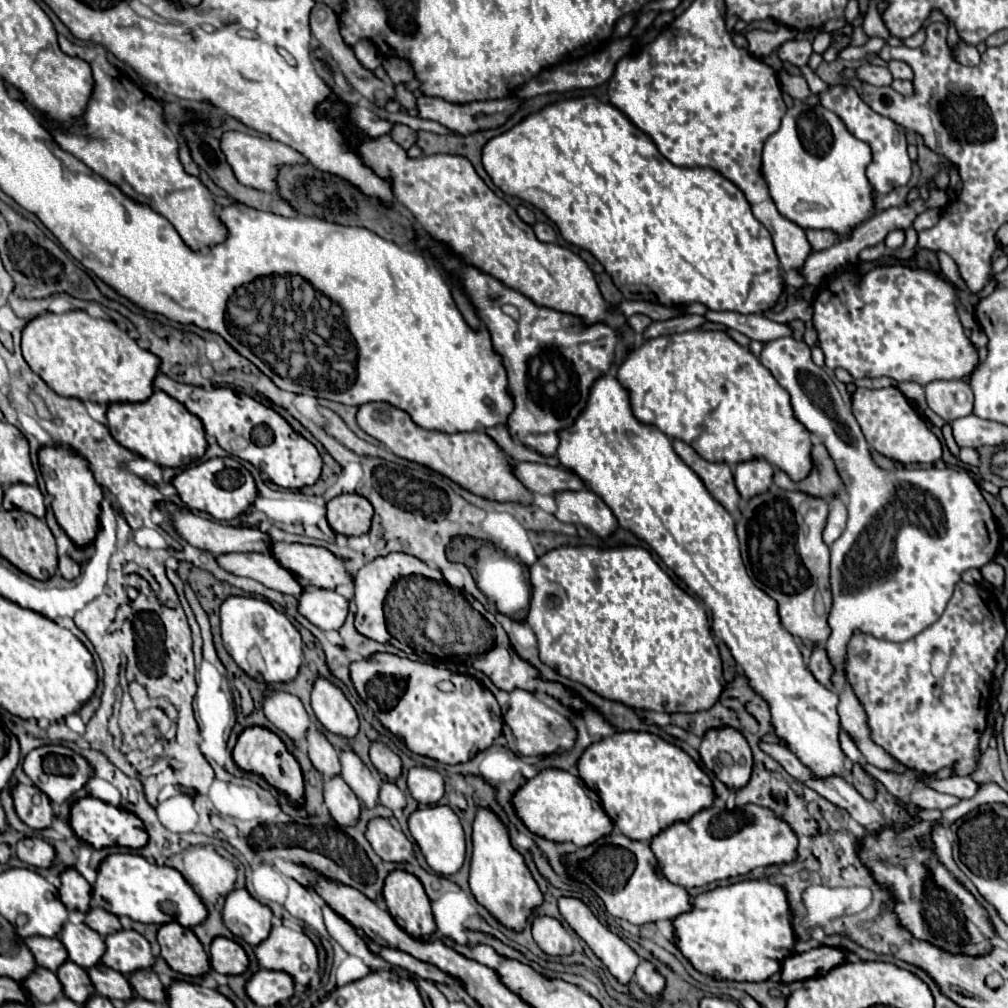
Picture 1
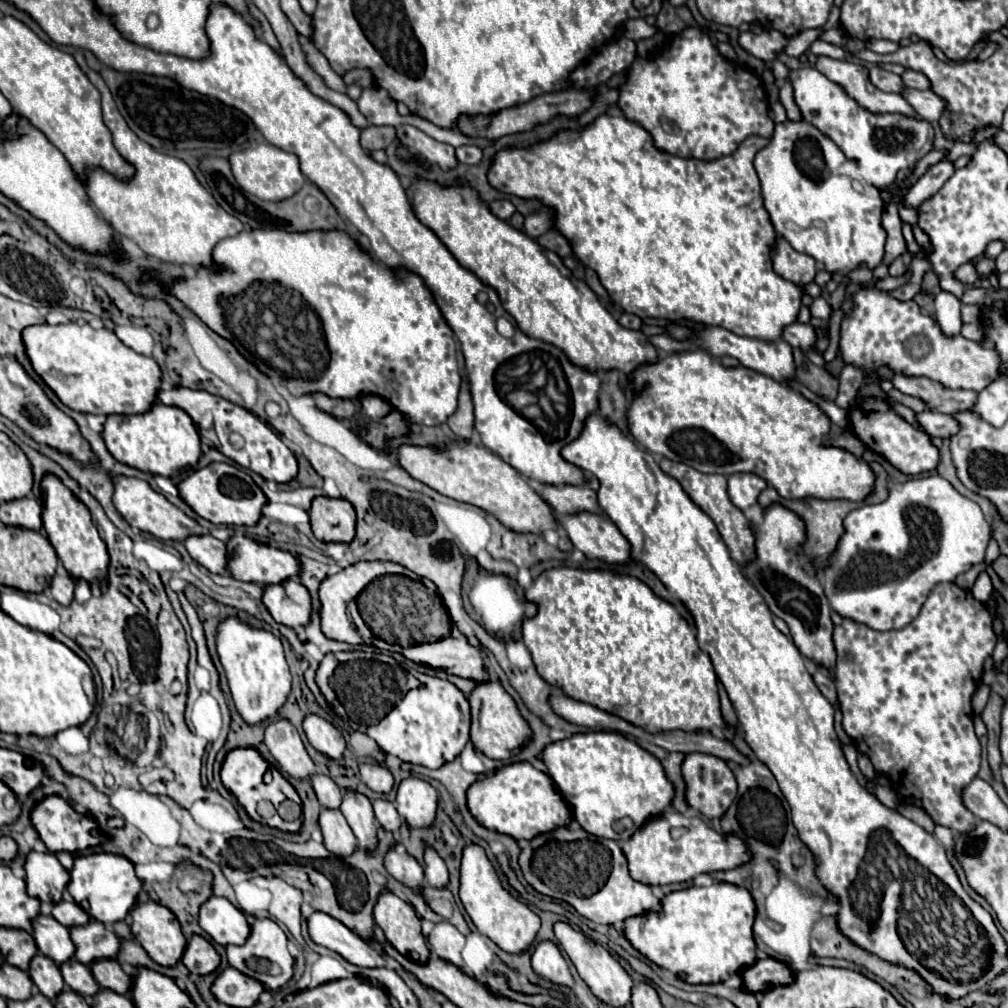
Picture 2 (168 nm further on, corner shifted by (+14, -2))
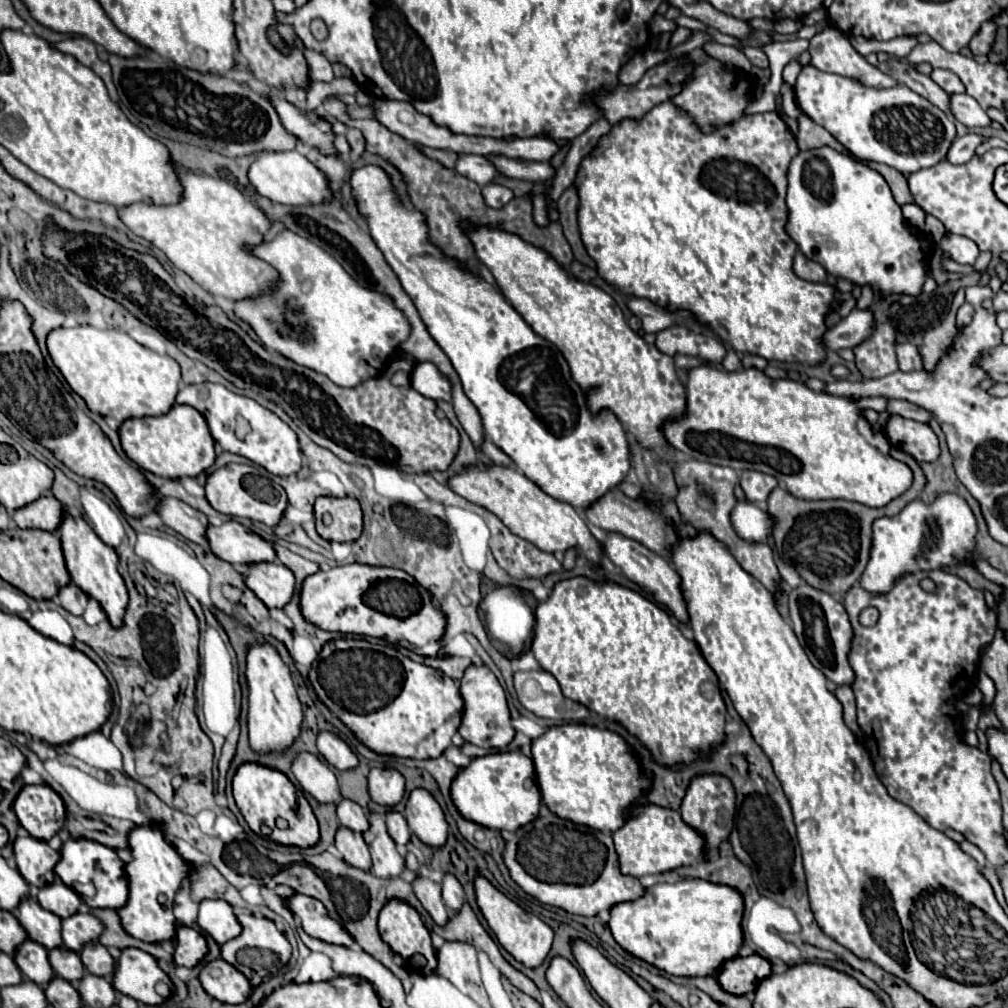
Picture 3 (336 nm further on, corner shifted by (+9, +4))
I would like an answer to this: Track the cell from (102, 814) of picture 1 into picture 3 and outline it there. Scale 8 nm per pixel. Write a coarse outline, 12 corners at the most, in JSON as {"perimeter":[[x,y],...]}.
{"perimeter":[[23,785],[19,825],[41,841],[61,829],[63,801],[49,785]]}

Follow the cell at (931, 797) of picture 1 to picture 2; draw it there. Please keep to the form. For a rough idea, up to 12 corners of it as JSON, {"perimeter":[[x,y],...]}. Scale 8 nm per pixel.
{"perimeter":[[935,824],[933,836],[946,849],[954,847],[951,829]]}

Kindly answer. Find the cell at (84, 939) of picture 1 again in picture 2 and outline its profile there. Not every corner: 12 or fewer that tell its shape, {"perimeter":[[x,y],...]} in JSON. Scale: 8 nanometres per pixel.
{"perimeter":[[54,917],[34,919],[34,939],[46,957],[66,963],[76,945]]}

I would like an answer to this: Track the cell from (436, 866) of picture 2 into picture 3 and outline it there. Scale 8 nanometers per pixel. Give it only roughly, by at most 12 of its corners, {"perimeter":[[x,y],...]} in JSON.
{"perimeter":[[445,875],[441,889],[447,909],[457,915],[465,901],[461,883]]}

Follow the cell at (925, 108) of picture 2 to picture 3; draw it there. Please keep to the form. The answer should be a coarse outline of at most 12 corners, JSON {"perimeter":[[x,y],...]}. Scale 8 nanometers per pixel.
{"perimeter":[[967,93],[951,95],[955,119],[989,127],[991,119]]}

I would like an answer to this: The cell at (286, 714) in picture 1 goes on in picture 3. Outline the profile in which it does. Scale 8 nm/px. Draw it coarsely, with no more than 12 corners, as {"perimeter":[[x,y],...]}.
{"perimeter":[[301,753],[293,775],[319,803],[341,801],[335,773]]}

